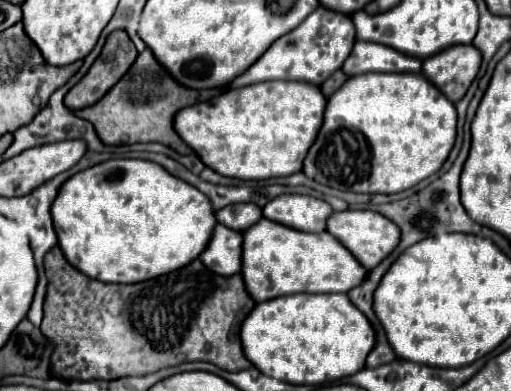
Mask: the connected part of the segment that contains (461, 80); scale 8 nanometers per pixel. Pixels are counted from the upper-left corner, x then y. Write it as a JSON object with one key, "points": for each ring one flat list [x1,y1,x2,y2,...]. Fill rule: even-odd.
{"points":[[451,46,427,60,423,60,423,76,447,94,451,102,465,96,481,66,481,54,475,46]]}

